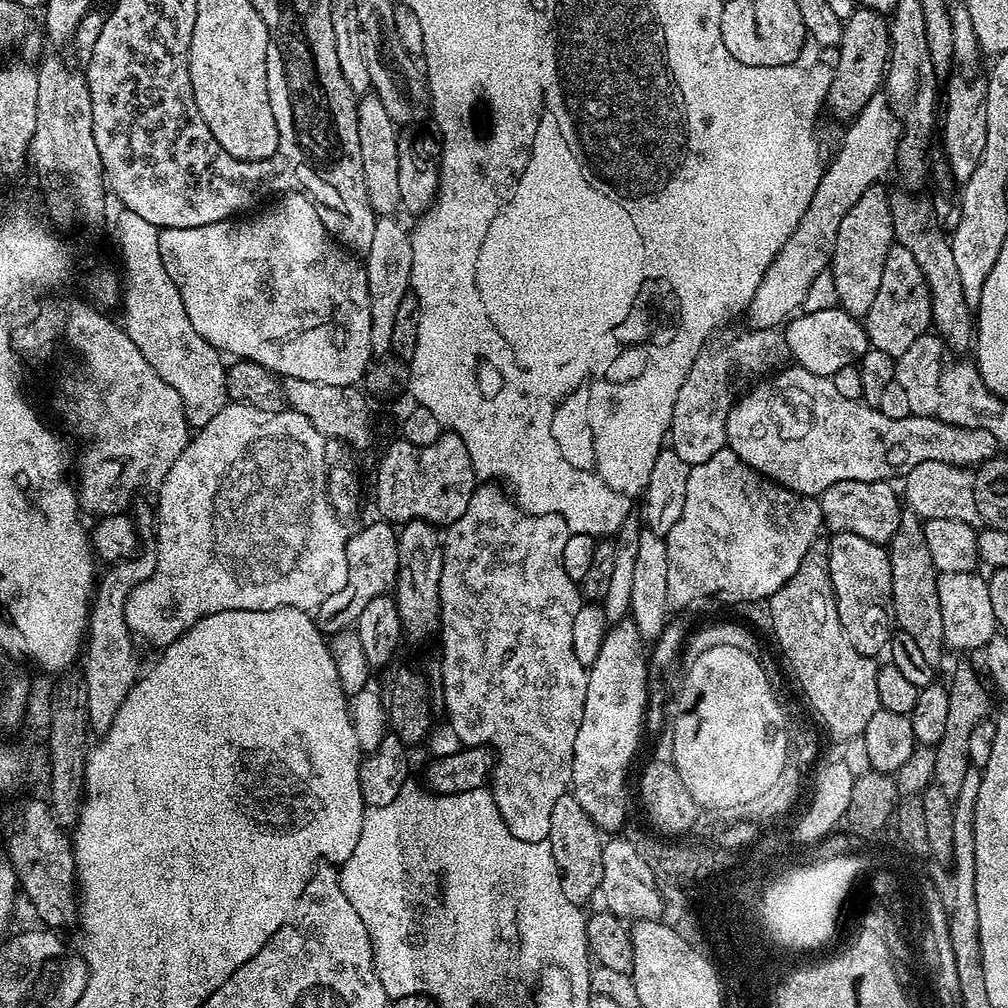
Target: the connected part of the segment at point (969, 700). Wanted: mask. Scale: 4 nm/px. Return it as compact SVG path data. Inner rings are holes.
M970 666L958 667L951 682L948 682L949 713L946 716L946 729L942 742L935 745L935 762L933 780L934 786L946 798L955 800L960 796L960 791L966 777L966 772L970 769L968 745L970 743L971 731L977 726L978 722L989 717L990 696L978 678L975 670Z

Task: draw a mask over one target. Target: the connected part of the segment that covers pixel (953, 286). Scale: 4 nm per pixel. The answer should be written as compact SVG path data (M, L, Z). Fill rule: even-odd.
M895 192L890 196L892 211L892 234L895 243L906 246L926 278L930 290L932 307L932 328L953 353L964 352L974 344L974 312L968 307L966 294L962 294L962 281L958 278L958 266L954 263L954 250L951 239L940 229L936 221L936 212L924 196L915 196L912 192Z

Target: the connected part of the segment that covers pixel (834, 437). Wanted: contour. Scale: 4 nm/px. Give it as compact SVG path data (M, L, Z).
M785 366L771 378L765 378L753 384L747 392L743 393L737 399L736 405L732 407L730 414L726 418L726 438L728 439L727 447L731 448L734 454L738 454L738 458L742 458L742 462L749 464L755 472L759 472L761 476L765 476L767 480L773 480L775 484L780 484L783 488L800 492L803 496L814 497L819 497L821 492L825 492L830 486L834 486L843 480L891 481L892 476L903 478L907 476L910 470L914 470L914 466L918 466L922 462L946 462L959 468L971 469L973 466L981 464L984 460L992 459L998 452L994 435L984 430L963 429L962 426L948 425L946 422L914 415L904 418L886 418L878 408L872 408L869 404L865 404L860 400L842 398L842 394L838 394L837 388L834 387L834 382L829 377L815 376L810 374L810 370L799 366Z

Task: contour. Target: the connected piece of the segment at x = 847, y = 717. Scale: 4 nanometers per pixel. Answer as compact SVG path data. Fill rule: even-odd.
M823 559L804 560L802 566L794 574L794 578L787 580L767 603L769 614L772 616L771 635L776 636L779 655L787 653L788 656L791 656L792 664L795 664L800 680L804 681L804 688L808 689L812 702L816 704L816 708L819 708L820 712L824 713L823 731L825 733L828 731L838 742L845 742L856 736L863 737L866 722L870 722L872 715L880 708L876 674L878 664L873 657L863 656L854 650L844 637L827 563Z

